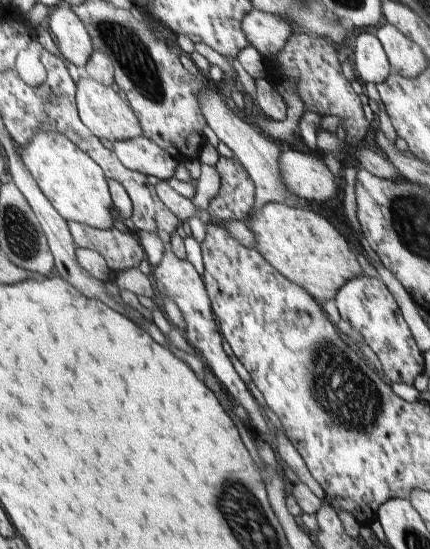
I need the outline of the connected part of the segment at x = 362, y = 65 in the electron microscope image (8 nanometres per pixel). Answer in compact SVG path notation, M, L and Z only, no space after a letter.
M367 30L365 33L359 33L357 39L352 39L352 45L357 78L365 81L364 83L376 84L391 75L392 65L375 33L369 33Z

